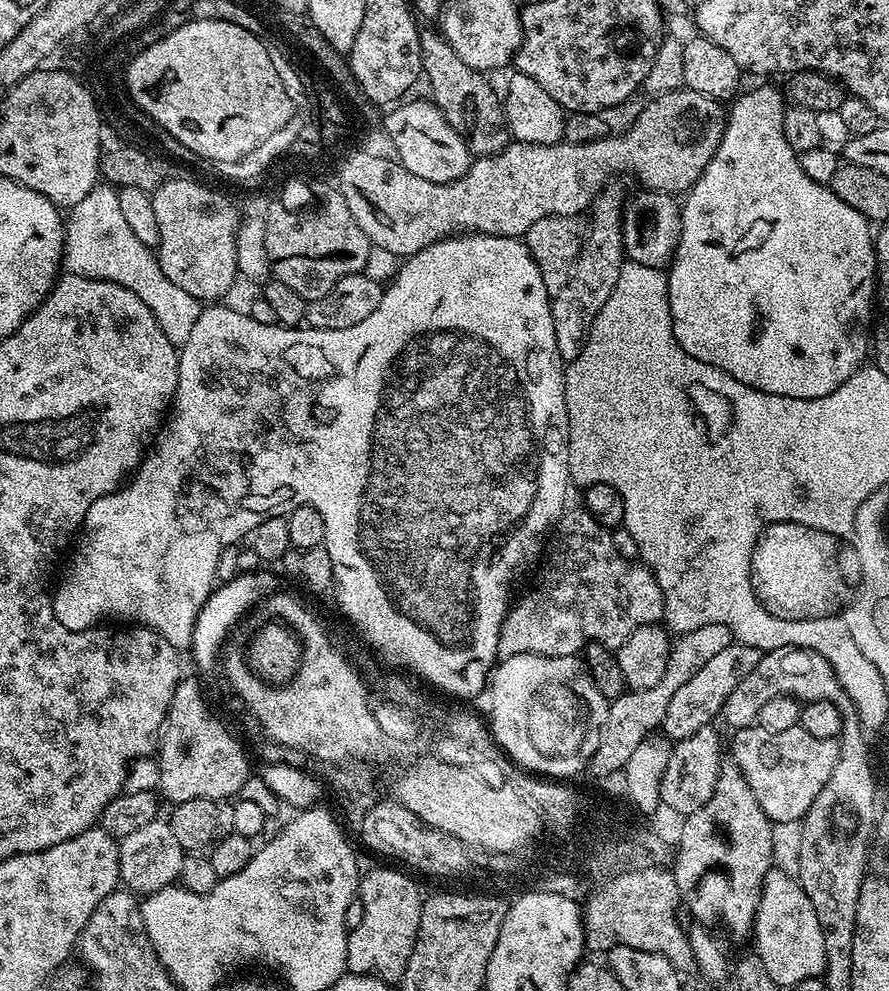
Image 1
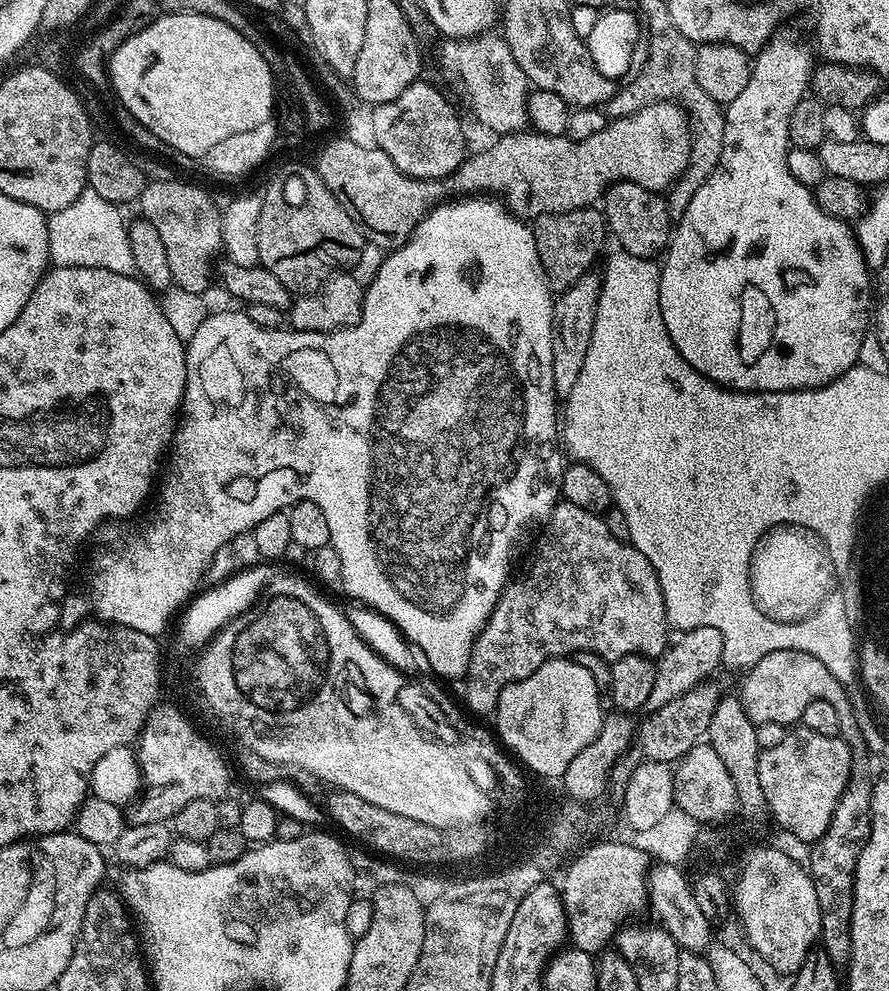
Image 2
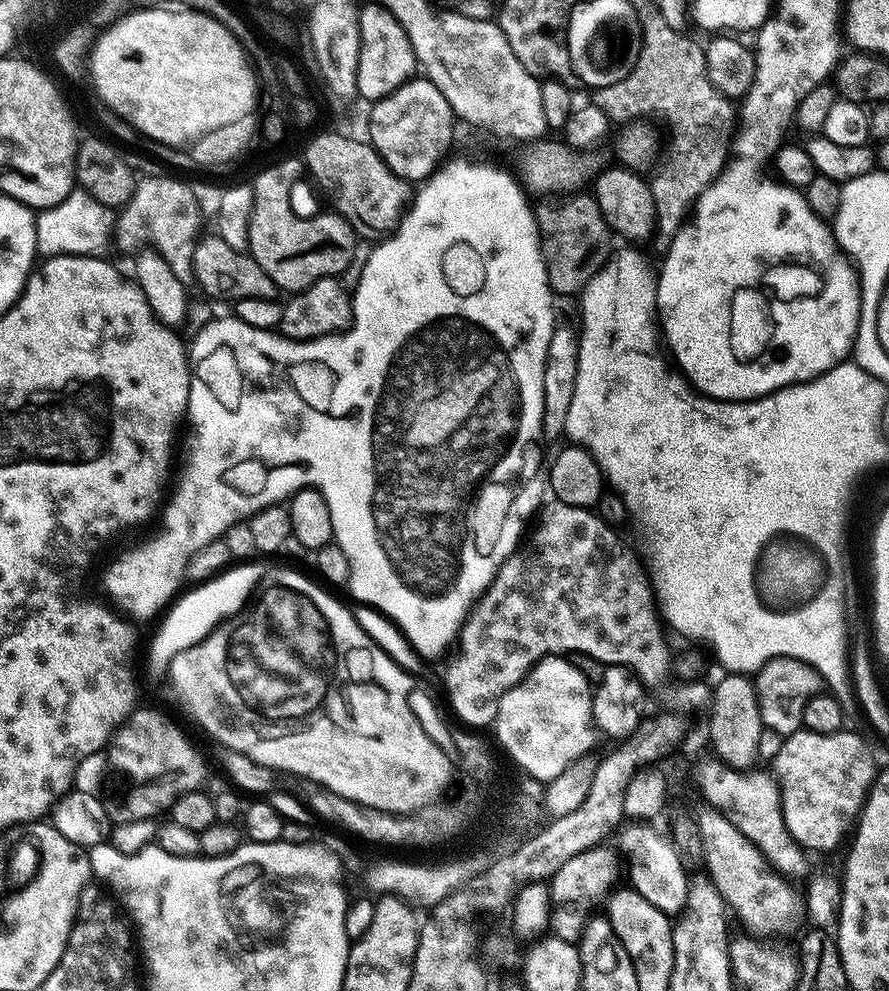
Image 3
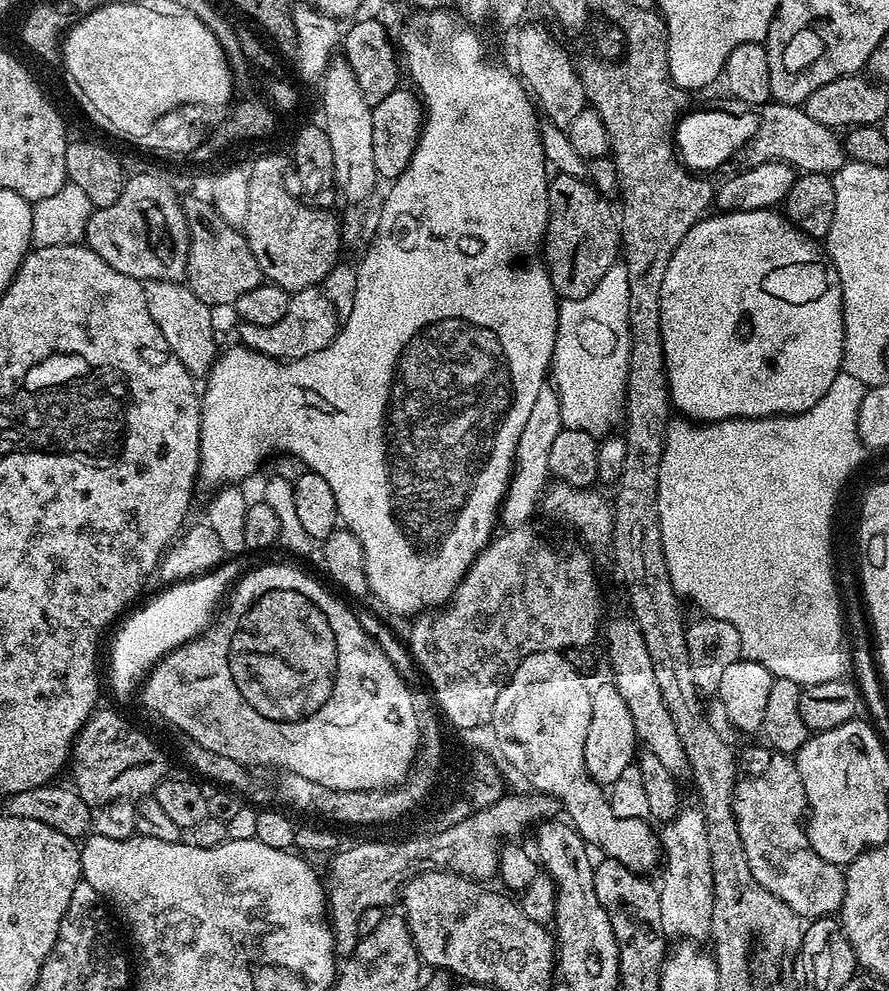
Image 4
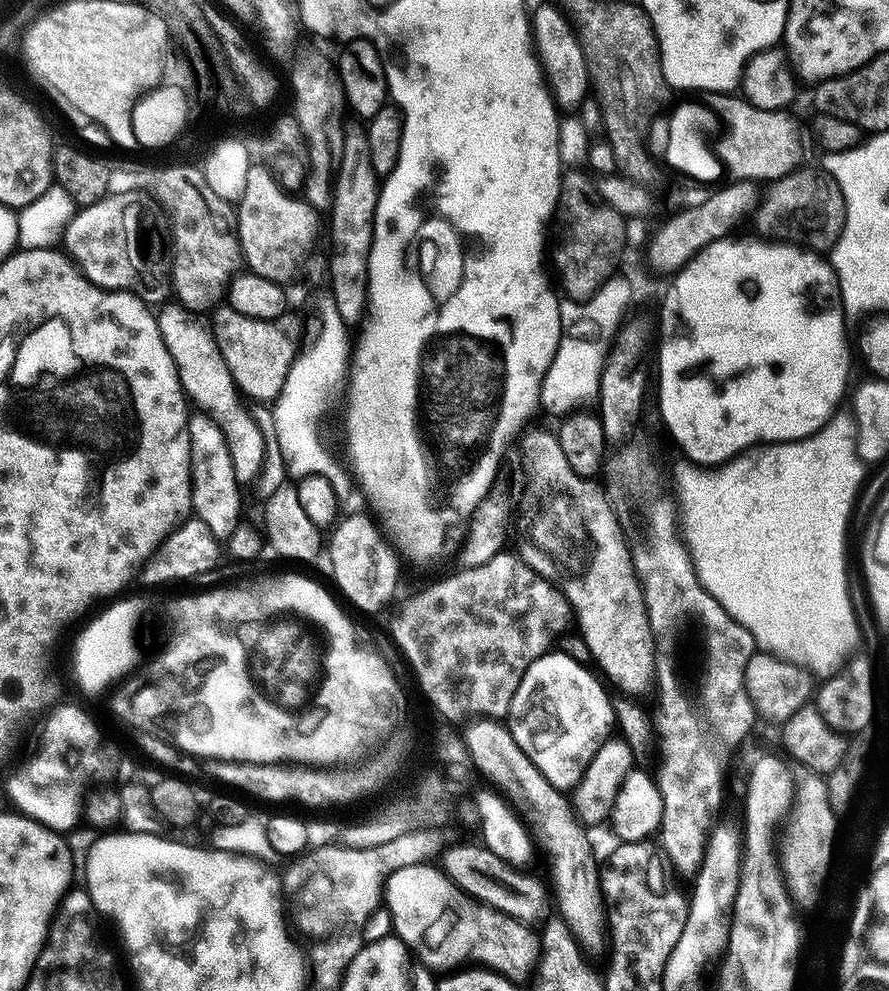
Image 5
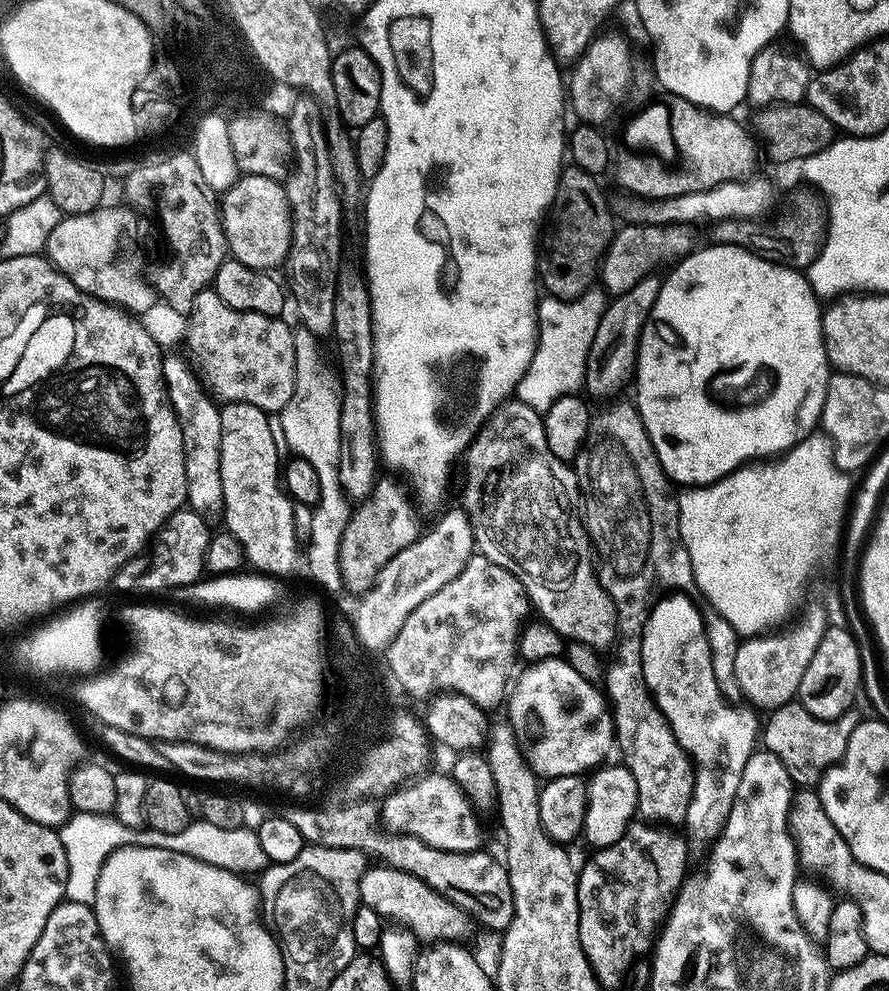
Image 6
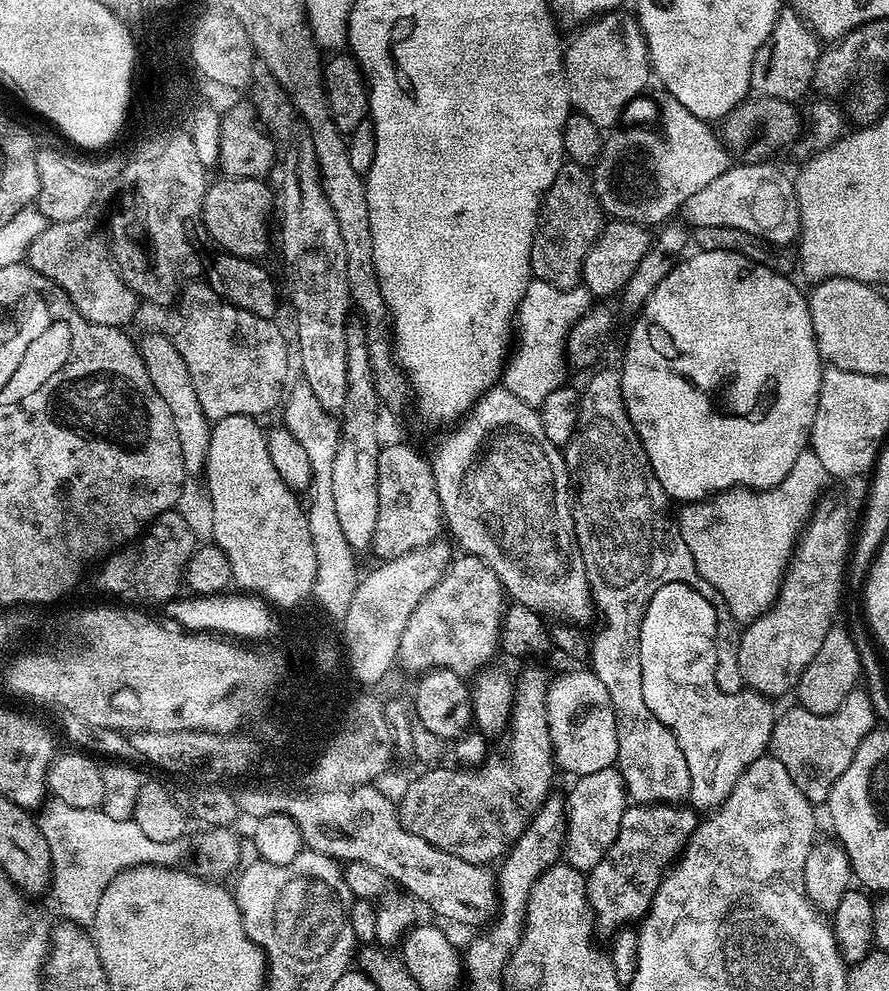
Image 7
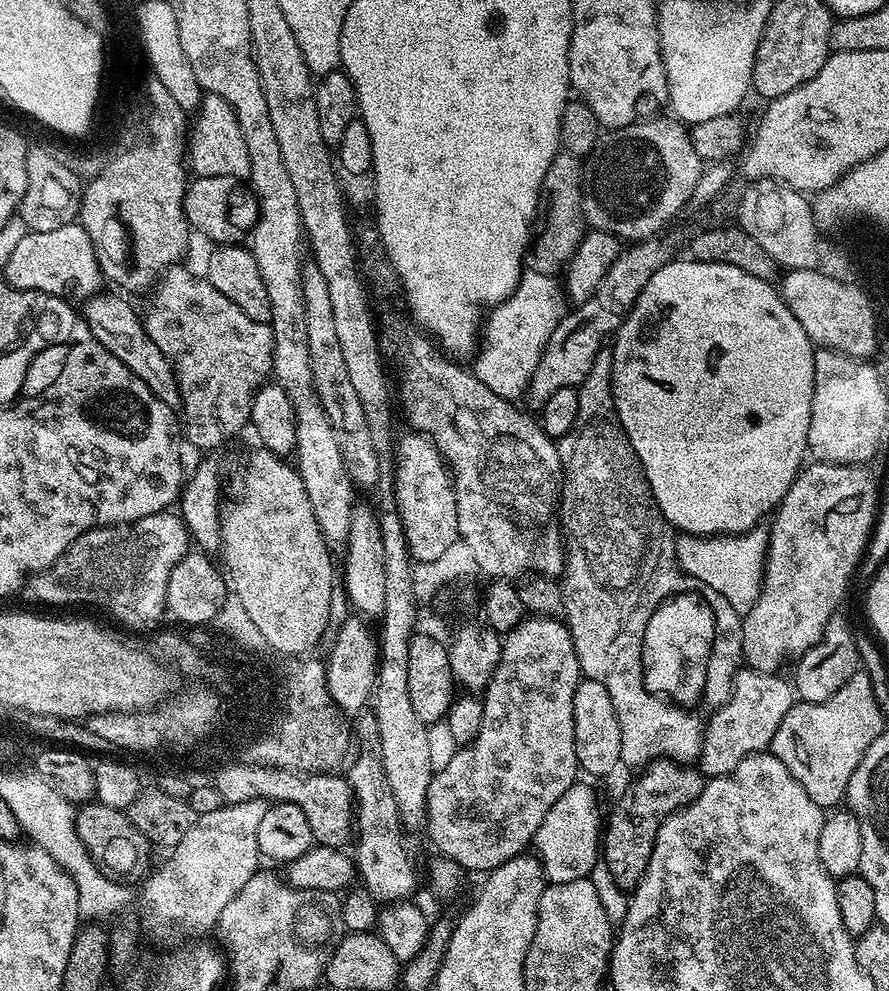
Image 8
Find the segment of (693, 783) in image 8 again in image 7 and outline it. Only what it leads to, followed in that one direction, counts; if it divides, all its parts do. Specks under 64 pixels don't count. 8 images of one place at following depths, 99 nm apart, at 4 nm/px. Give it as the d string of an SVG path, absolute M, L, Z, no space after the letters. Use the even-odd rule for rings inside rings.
M632 804L626 808L613 844L584 881L597 933L611 934L643 920L666 869L679 857L697 823L698 812L691 806Z

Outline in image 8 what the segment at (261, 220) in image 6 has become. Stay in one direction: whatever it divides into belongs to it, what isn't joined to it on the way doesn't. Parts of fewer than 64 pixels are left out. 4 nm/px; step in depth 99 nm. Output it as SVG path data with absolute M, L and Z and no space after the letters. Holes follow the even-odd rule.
M196 176L184 195L184 209L189 229L193 233L201 232L216 246L241 243L251 233L260 214L251 187L245 181L229 176Z

